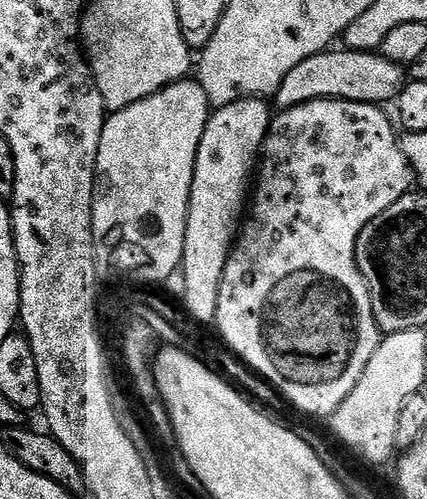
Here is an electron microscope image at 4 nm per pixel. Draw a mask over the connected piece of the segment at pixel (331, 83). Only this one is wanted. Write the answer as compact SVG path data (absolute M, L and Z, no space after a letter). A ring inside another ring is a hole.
M329 49L318 53L314 57L306 57L306 61L302 61L302 65L290 69L290 73L286 73L284 80L278 85L274 96L274 103L277 103L275 103L275 106L280 111L289 111L291 107L297 107L315 99L345 99L346 101L358 101L359 103L388 105L400 94L400 90L403 89L406 82L405 68L401 64L390 61L385 55L376 51L336 50Z

